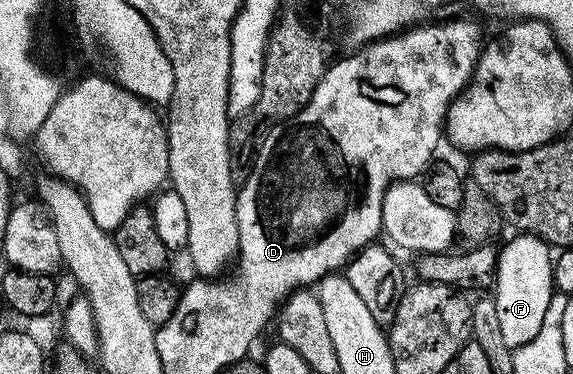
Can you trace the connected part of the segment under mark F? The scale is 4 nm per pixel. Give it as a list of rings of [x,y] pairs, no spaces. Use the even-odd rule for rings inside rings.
[[[516,233],[497,257],[496,282],[493,297],[505,344],[510,349],[526,345],[539,334],[543,317],[555,295],[553,282],[554,257],[550,245],[536,233]]]

